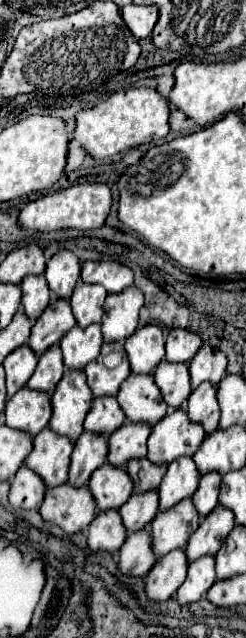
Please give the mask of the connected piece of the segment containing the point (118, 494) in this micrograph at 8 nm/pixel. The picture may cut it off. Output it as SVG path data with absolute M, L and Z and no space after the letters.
M106 462L100 470L94 470L90 484L90 492L96 498L96 510L104 512L110 508L120 508L132 494L132 478L128 476L124 466L112 466Z

